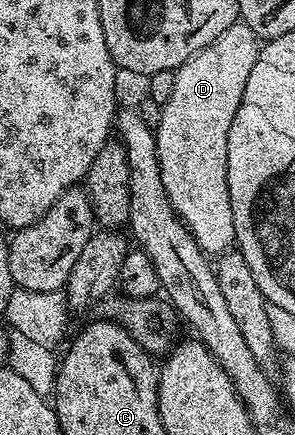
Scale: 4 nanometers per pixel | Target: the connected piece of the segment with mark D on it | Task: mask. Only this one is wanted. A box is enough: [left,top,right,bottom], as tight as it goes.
[155,22,259,256]

